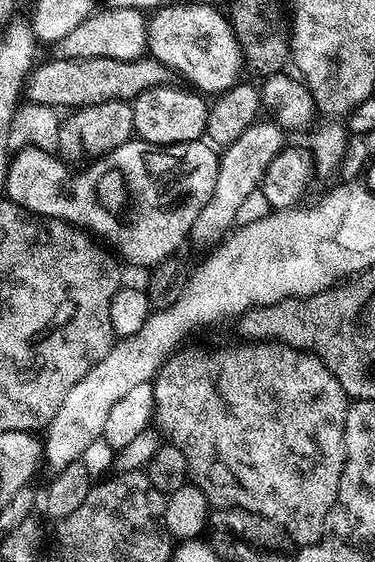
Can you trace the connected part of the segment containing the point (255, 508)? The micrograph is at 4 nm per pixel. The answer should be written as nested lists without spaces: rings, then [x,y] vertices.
[[[285,343],[246,344],[250,345],[224,345],[221,349],[212,349],[209,353],[202,354],[201,357],[194,350],[184,348],[171,354],[151,382],[155,405],[154,421],[159,432],[170,439],[171,444],[180,448],[185,455],[191,484],[202,490],[209,506],[216,508],[217,505],[220,511],[240,510],[246,513],[257,513],[278,523],[278,527],[285,529],[297,546],[313,545],[324,534],[326,515],[330,515],[330,511],[336,506],[340,476],[344,470],[344,428],[350,398],[345,393],[342,383],[338,383],[335,375],[325,367],[315,353]]]

